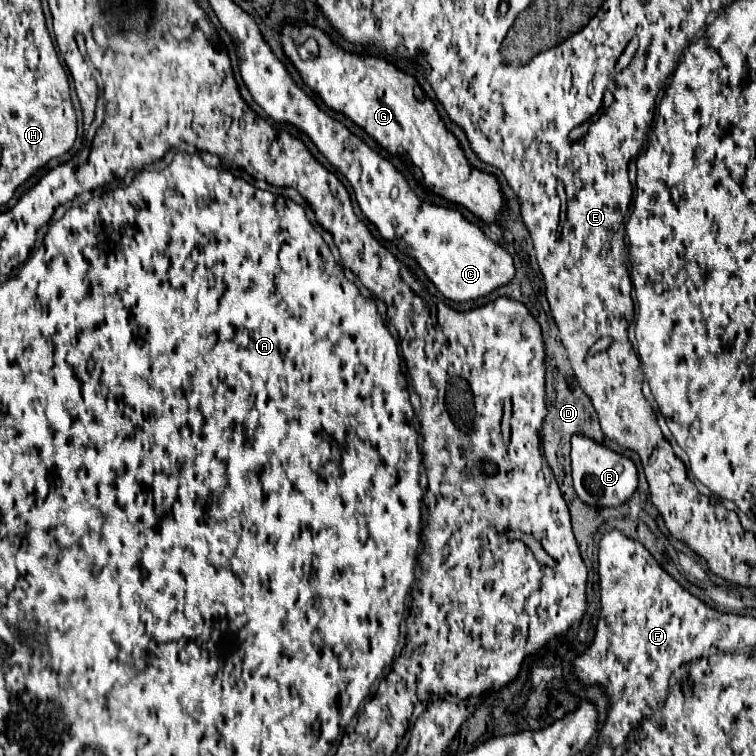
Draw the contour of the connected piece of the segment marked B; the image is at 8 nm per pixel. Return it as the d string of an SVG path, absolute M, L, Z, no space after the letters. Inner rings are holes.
M580 434L572 436L572 482L576 494L582 502L598 508L598 506L620 506L624 504L638 488L638 472L630 458L606 448L604 444L596 444L592 438L584 438Z

